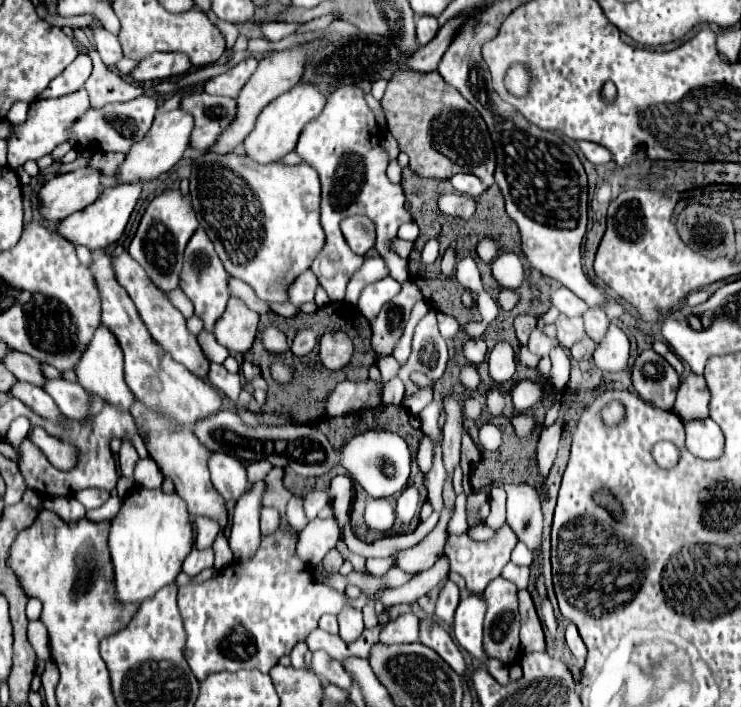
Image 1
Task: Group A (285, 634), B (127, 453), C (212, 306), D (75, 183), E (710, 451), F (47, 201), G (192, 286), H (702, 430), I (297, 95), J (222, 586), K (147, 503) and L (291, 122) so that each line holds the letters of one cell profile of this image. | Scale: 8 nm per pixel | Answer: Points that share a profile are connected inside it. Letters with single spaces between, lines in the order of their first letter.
A J
B
C G
D F
E H
I L
K

